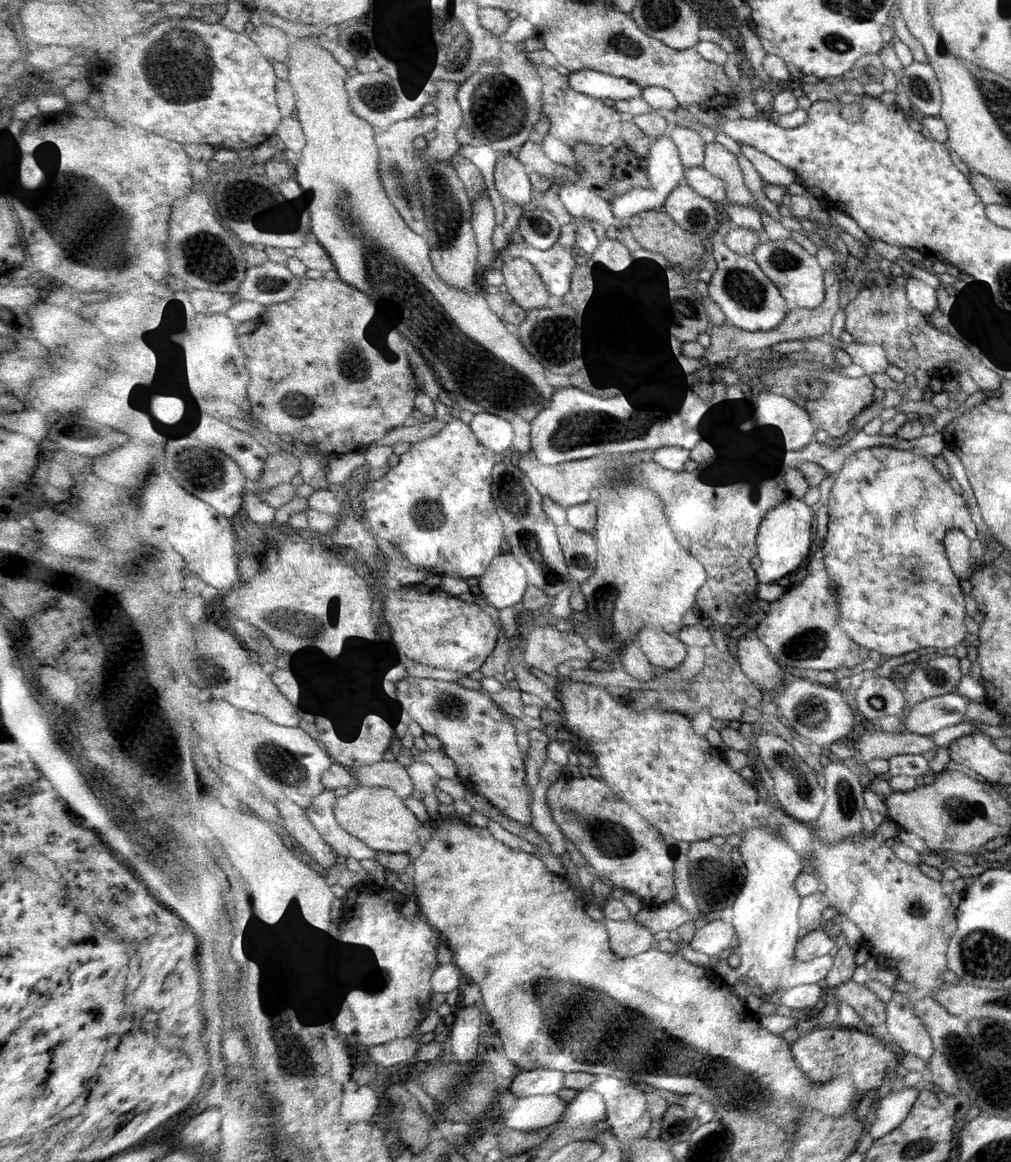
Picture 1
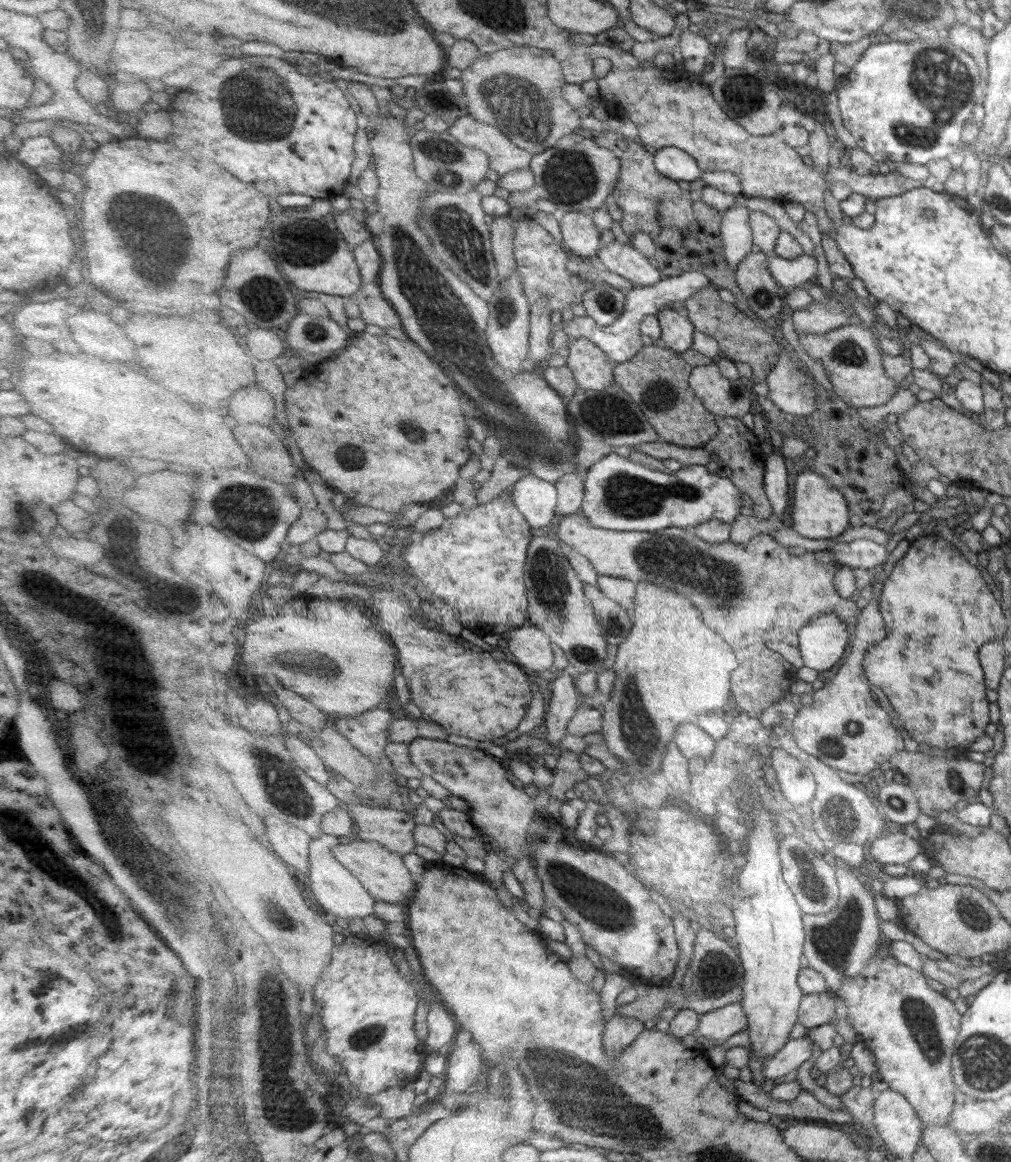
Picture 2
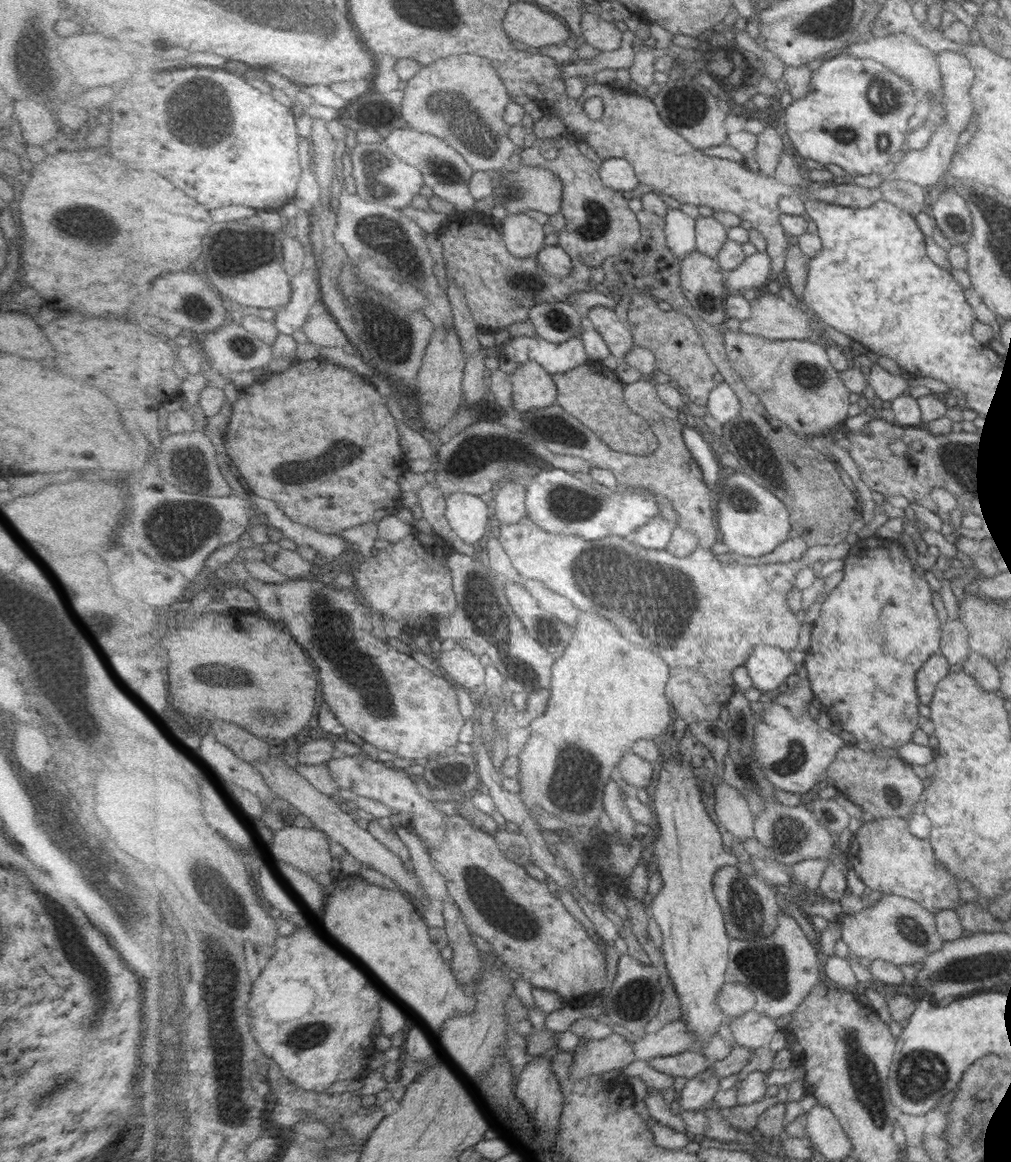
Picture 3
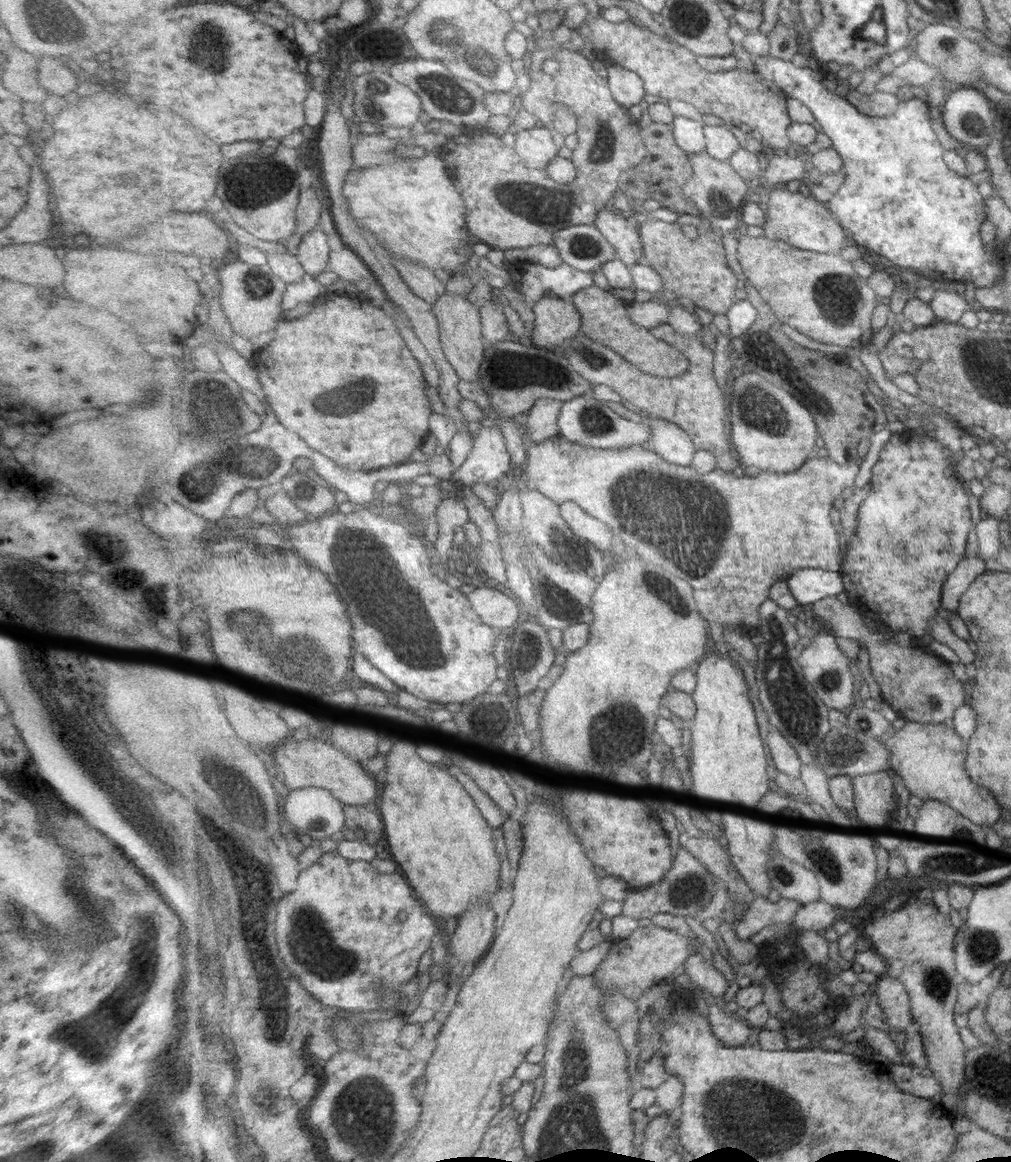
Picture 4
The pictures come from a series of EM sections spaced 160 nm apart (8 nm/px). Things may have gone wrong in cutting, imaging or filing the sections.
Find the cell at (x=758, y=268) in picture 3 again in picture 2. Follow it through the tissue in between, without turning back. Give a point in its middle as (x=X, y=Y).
(x=789, y=273)

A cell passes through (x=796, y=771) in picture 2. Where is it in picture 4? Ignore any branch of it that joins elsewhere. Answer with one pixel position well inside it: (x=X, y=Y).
(x=786, y=759)

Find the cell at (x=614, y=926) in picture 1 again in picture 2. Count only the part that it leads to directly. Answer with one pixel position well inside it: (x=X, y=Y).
(x=621, y=1033)

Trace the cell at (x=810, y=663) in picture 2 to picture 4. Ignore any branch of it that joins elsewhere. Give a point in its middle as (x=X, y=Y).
(x=810, y=587)

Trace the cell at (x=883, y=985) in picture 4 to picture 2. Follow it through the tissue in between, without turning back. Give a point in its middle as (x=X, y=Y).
(x=899, y=1122)

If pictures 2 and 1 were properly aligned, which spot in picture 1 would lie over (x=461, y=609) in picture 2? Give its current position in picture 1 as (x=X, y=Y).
(x=426, y=549)

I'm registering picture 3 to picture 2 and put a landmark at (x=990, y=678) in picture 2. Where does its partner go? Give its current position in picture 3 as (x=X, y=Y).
(x=929, y=694)

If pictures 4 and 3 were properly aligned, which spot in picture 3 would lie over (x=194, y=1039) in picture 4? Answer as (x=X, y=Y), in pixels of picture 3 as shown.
(x=148, y=1104)

